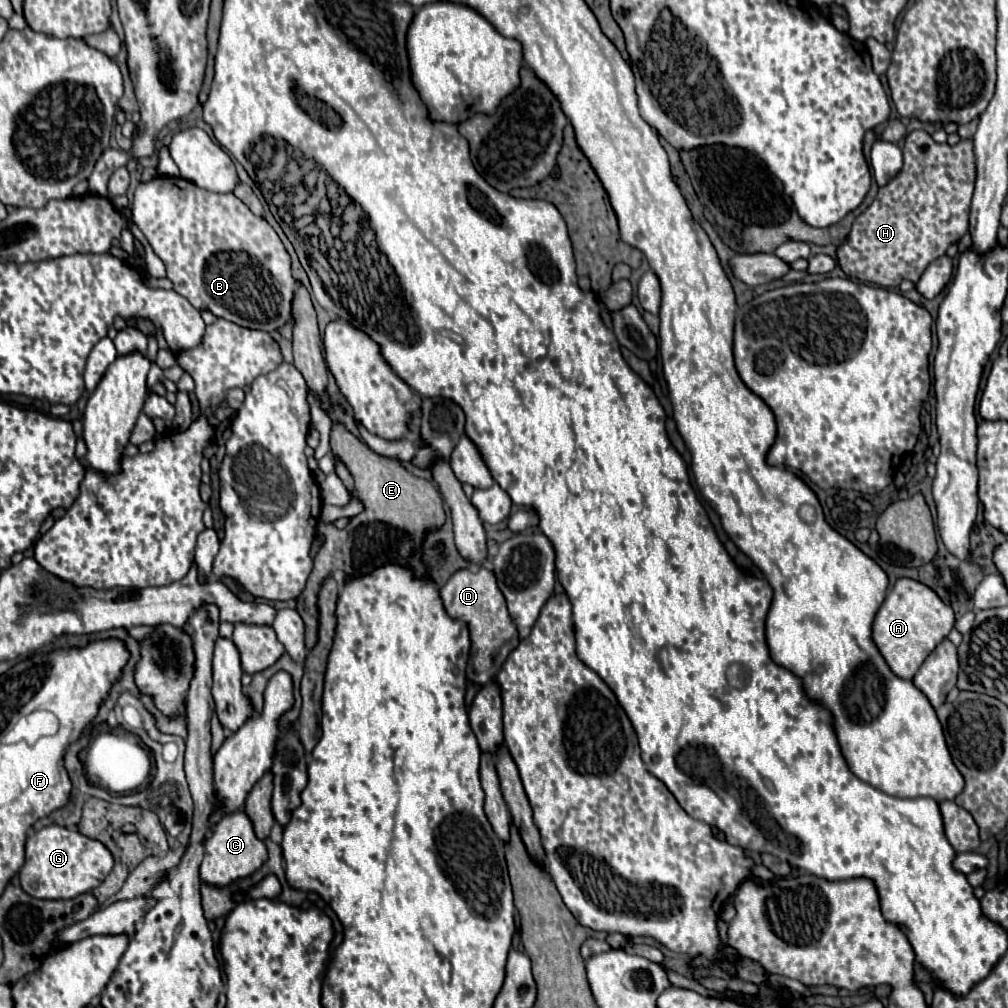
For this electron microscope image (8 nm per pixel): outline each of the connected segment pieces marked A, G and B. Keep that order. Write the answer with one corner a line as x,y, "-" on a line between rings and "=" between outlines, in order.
898,579
876,613
872,639
878,645
890,669
902,679
912,679
918,667
924,663
924,659
936,649
940,641
948,637
952,627
952,607
940,601
940,597
928,585
914,579
=
48,825
26,839
26,861
18,875
22,889
36,899
72,899
100,885
112,865
112,855
98,841
66,827
=
154,177
150,181
140,181
140,185
136,187
134,199
132,199
132,219
138,225
138,229
144,233
152,251
166,265
166,273
168,273
168,279
174,283
174,291
180,293
182,297
186,297
196,309
208,309
216,317
228,319
228,321
232,321
236,325
242,325
242,327
248,327
248,329
260,329
260,331
266,331
266,333
270,333
274,329
280,329
290,319
290,301
292,301
292,293
296,289
296,279
292,277
290,255
286,253
286,249
284,249
280,237
276,235
276,231
266,223
266,219
256,217
238,197
234,197
234,193
206,191
206,189
200,189
200,187
192,185
190,181
184,181
180,177
178,179
176,177

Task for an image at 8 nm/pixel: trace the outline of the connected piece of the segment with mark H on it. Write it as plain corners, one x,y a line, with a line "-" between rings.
912,131
904,139
902,153
902,169
884,187
878,189
876,199
864,213
856,217
850,233
836,253
840,269
850,279
874,283
888,289
896,289
904,279
916,283
928,263
942,257
950,245
958,243
964,237
964,233
968,231
970,203
976,183
976,155
972,139
960,139
956,145
948,145
936,143
926,131

